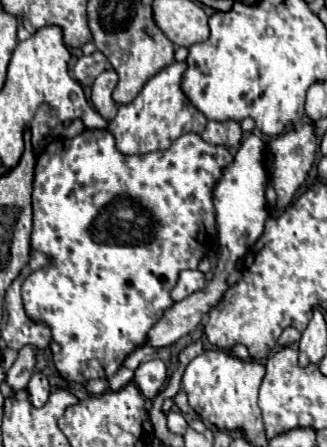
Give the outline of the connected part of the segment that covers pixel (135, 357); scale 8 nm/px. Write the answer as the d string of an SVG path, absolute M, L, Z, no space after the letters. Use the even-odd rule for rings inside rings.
M144 345L136 351L132 352L125 360L123 363L123 366L136 370L136 368L139 366L139 364L143 361L143 359L149 355L152 354L155 351L155 349L151 346Z

